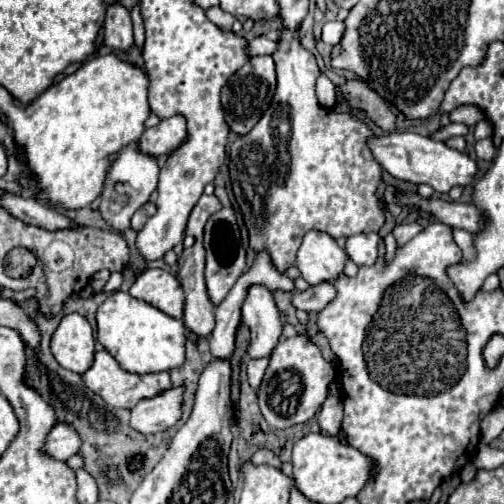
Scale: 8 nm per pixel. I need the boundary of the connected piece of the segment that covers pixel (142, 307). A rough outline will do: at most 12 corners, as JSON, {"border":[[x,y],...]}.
{"border":[[113,292],[97,340],[133,374],[179,368],[185,334],[151,304]]}

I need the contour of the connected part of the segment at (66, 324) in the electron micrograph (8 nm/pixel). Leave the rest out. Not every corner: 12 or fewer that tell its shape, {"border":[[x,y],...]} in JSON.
{"border":[[65,314],[51,336],[63,368],[83,374],[95,354],[89,322]]}

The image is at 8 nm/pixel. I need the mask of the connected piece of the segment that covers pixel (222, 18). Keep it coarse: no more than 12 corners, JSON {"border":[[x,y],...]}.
{"border":[[207,14],[211,22],[223,30],[231,30],[233,14]]}

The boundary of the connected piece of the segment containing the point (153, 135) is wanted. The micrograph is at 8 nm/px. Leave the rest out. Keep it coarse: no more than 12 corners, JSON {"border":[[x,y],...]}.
{"border":[[183,116],[161,120],[139,138],[139,150],[161,158],[185,138]]}

